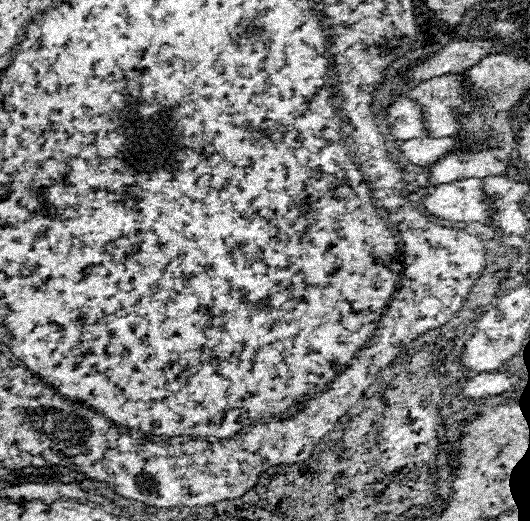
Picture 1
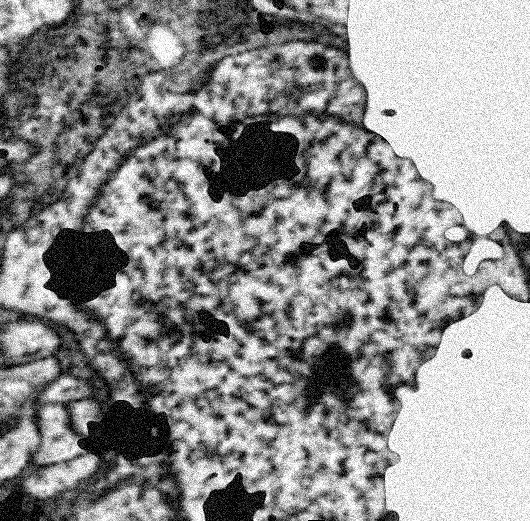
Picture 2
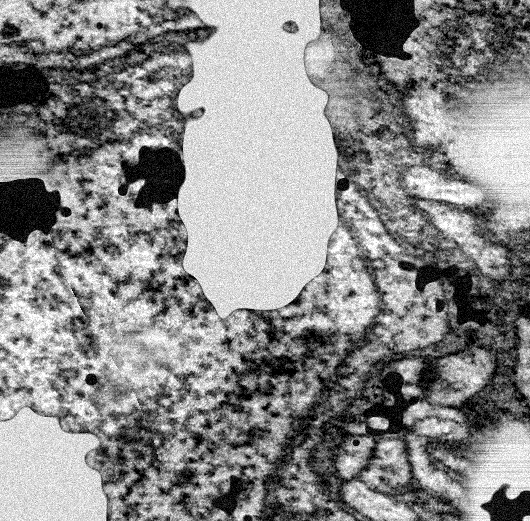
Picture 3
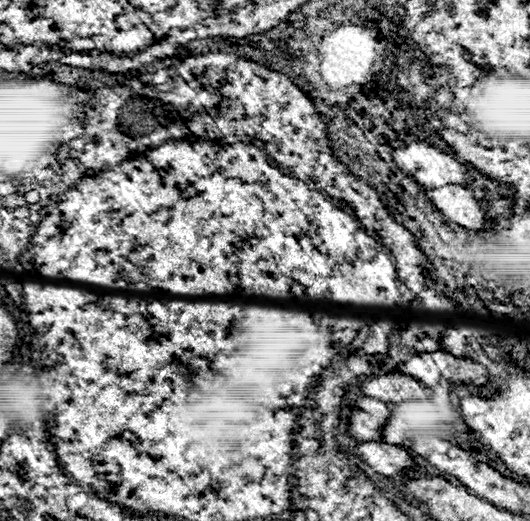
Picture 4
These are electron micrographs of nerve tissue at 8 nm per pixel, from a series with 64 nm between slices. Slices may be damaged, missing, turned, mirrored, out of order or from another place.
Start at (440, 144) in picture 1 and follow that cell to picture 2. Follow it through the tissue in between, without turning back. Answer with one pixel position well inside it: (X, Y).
(66, 390)

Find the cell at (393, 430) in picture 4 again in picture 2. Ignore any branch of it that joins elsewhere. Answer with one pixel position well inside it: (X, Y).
(59, 444)

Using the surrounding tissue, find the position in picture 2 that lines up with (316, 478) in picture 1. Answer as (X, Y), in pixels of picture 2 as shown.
(129, 53)

